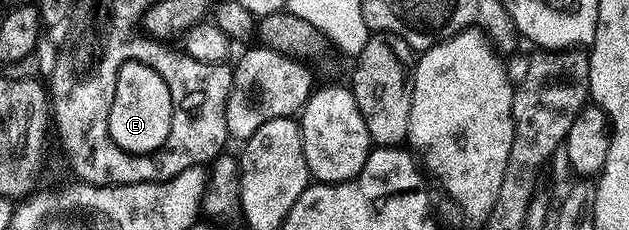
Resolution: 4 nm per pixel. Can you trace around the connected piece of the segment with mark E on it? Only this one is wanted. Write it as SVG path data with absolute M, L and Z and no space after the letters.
M145 60L126 61L119 69L109 111L109 135L115 145L130 155L154 154L167 141L171 115L171 94L161 72Z

